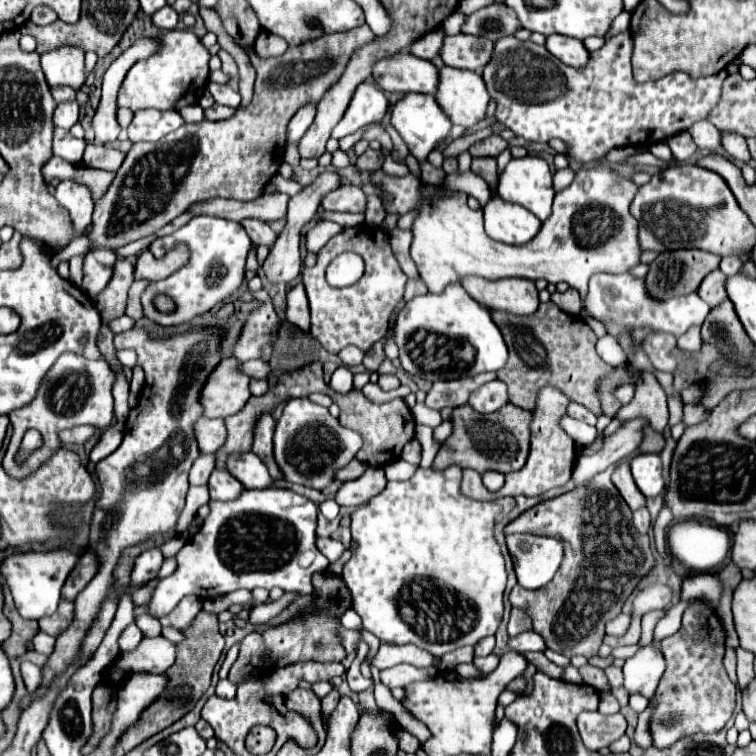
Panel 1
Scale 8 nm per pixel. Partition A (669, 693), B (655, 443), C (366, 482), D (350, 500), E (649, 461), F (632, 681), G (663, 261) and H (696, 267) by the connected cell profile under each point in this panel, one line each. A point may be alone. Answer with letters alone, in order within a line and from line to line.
A
B
C D
E
F
G H

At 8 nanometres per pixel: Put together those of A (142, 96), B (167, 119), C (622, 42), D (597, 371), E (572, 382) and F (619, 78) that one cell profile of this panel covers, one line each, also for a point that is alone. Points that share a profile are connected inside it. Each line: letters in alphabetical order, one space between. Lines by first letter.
A
B
C F
D E

